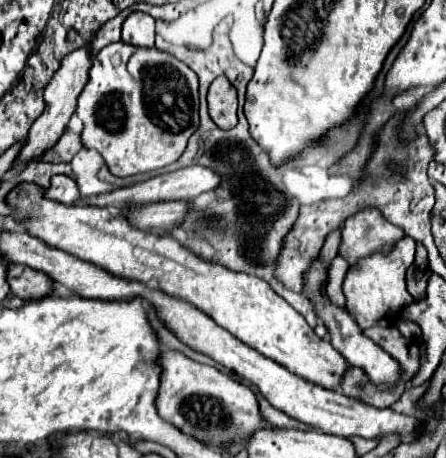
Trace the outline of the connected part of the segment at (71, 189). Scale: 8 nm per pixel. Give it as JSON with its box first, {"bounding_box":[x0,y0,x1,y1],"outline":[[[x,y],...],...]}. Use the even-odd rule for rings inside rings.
{"bounding_box":[47,175,79,205],"outline":[[[55,175],[51,177],[51,187],[47,191],[47,197],[65,205],[73,205],[79,199],[77,183],[67,175]]]}

